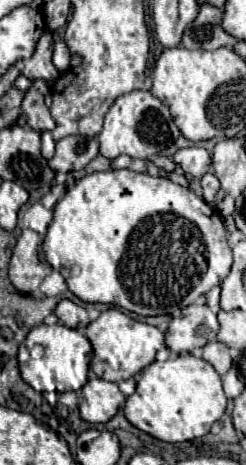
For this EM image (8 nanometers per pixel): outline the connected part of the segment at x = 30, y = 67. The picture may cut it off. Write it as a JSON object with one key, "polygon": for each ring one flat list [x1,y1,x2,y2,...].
{"polygon":[[45,31,37,41,35,53,31,57,23,59,23,75,31,81,45,79,45,81,53,83,59,77,59,71,53,67,51,55,53,55,53,39,51,39,51,33]]}

